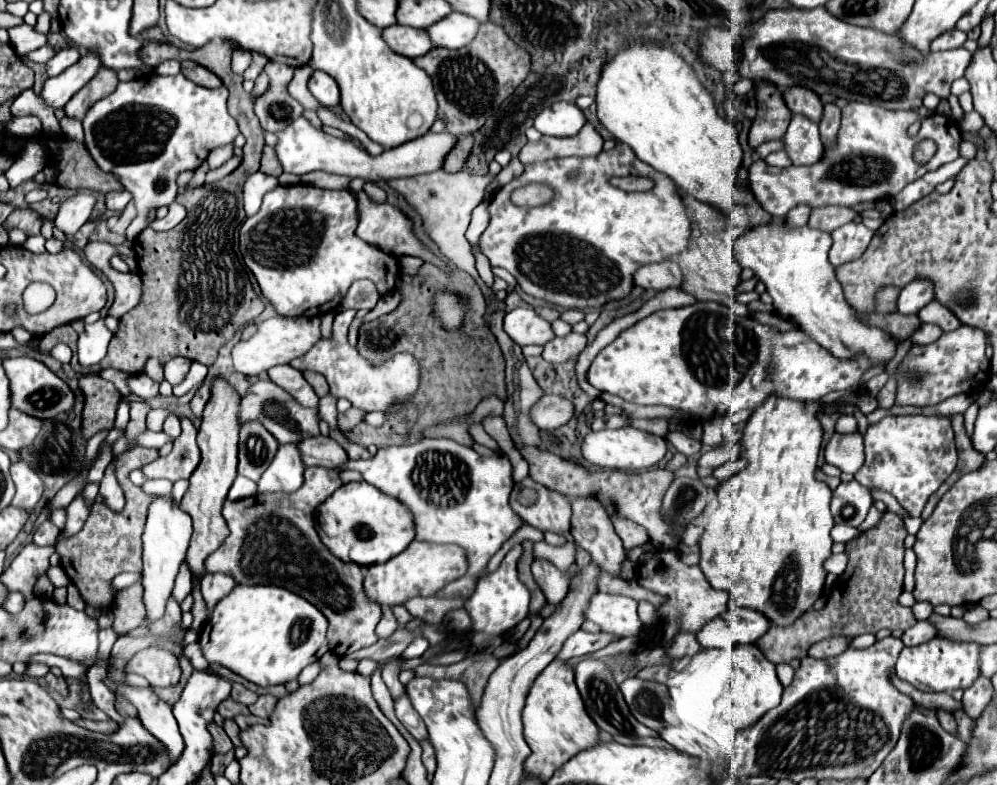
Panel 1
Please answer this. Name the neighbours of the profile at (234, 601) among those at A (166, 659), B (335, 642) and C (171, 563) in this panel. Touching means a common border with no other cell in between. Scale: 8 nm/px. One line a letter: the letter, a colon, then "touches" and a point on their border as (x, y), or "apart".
A: apart
B: touches (298, 595)
C: apart

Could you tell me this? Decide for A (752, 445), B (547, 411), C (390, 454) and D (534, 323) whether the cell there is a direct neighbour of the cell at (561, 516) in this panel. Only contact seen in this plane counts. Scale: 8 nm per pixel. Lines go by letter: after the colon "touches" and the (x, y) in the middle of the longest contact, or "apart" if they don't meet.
A: apart
B: apart
C: touches (512, 507)
D: apart

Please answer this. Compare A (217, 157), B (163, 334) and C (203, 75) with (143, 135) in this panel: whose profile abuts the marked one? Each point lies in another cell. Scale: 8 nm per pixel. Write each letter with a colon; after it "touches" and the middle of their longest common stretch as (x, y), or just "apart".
A: touches (218, 148)
B: touches (171, 227)
C: touches (197, 83)

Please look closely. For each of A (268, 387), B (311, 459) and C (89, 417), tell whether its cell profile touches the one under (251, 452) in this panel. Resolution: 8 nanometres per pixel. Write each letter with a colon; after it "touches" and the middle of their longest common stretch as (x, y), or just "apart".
A: touches (265, 428)
B: apart
C: apart

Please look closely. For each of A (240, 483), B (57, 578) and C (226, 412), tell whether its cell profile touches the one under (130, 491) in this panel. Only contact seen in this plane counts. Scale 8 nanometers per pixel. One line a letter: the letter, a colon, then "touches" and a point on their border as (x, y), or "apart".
A: apart
B: touches (66, 574)
C: apart

